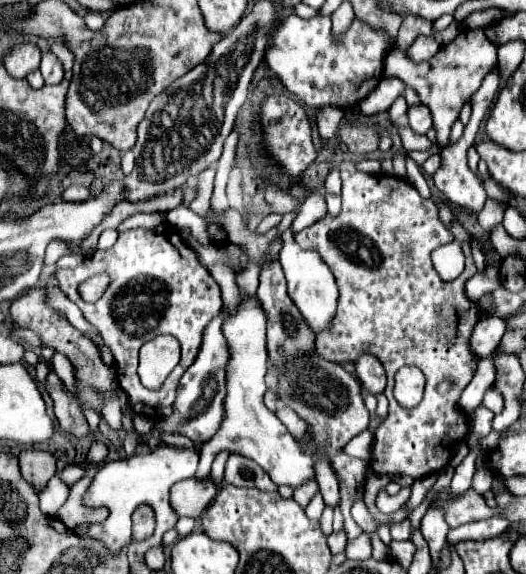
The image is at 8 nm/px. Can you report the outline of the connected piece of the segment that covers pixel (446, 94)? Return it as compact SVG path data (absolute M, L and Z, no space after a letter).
M464 29L454 41L439 49L426 63L412 63L404 57L400 49L392 51L392 55L384 59L384 73L388 77L402 79L408 87L412 87L418 93L420 103L426 103L430 107L434 127L438 133L436 143L446 147L452 123L458 119L462 105L476 93L492 65L496 65L496 45L484 35L482 29Z

